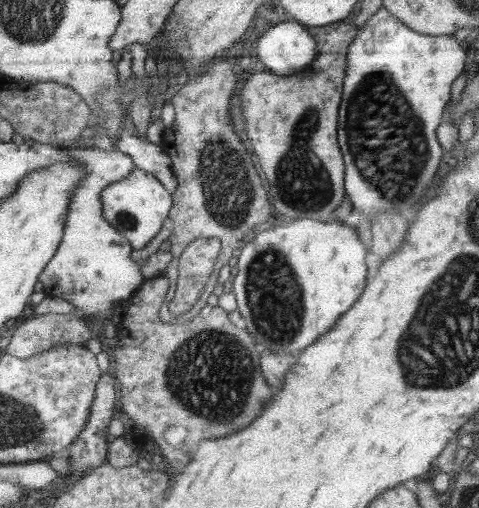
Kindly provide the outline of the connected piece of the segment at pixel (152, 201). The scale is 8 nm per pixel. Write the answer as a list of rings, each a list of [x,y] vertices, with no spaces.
[[[136,166],[126,178],[104,187],[100,192],[100,199],[102,199],[102,217],[122,237],[126,237],[132,250],[145,248],[158,235],[162,223],[169,217],[173,204],[173,197],[166,187],[154,175]]]

